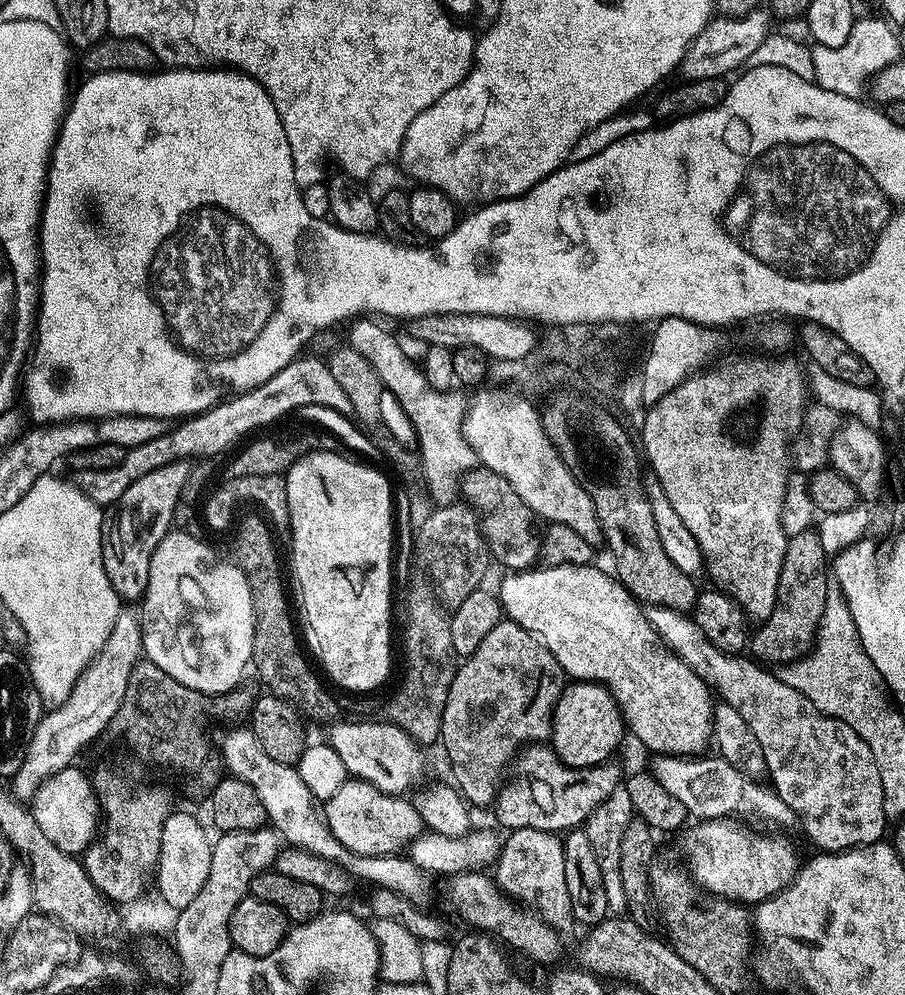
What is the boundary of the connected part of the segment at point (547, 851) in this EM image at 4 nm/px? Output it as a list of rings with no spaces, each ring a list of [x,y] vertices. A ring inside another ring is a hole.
[[[533,828],[511,829],[503,837],[494,870],[496,883],[513,900],[535,910],[545,922],[557,929],[573,927],[570,894],[566,894],[564,841],[557,833]]]

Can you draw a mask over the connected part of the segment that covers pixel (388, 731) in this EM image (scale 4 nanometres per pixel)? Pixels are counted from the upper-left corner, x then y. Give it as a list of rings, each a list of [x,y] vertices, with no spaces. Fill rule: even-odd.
[[[356,720],[353,724],[340,723],[331,725],[330,743],[345,763],[349,777],[370,782],[384,792],[407,793],[412,776],[420,772],[421,749],[416,741],[391,722],[371,724],[368,720]]]

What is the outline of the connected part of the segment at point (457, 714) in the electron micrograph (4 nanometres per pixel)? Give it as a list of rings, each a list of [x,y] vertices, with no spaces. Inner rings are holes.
[[[507,618],[500,619],[498,626],[494,626],[494,630],[490,630],[490,634],[486,634],[486,639],[478,645],[478,650],[474,650],[474,654],[467,656],[457,667],[454,682],[450,682],[450,694],[446,694],[446,710],[442,710],[440,740],[452,763],[451,779],[469,805],[491,805],[502,780],[500,771],[509,767],[521,748],[551,737],[552,715],[565,683],[564,668],[539,636]]]

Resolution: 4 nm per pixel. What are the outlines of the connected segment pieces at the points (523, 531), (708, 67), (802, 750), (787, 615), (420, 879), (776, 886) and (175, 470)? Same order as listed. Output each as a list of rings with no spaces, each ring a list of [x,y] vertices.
[[[483,466],[472,468],[463,473],[459,495],[463,503],[476,513],[480,533],[484,535],[484,543],[495,563],[497,560],[505,564],[508,570],[528,570],[540,560],[542,528],[539,528],[538,517],[530,506],[526,506],[526,502],[522,502],[522,498],[518,498],[514,486],[510,486],[502,474],[494,474],[494,470]]]
[[[757,10],[748,12],[745,16],[720,16],[709,20],[708,25],[692,39],[692,44],[680,59],[679,75],[682,74],[684,80],[728,78],[737,70],[743,69],[747,58],[762,45],[770,33],[767,15],[769,16],[767,11]]]
[[[649,607],[647,614],[648,621],[676,656],[682,658],[723,703],[735,707],[750,726],[762,746],[771,787],[782,798],[789,813],[800,819],[805,834],[817,844],[817,849],[847,852],[849,848],[879,844],[885,839],[881,775],[870,754],[870,746],[866,746],[846,722],[822,714],[810,698],[779,680],[775,671],[763,672],[755,659],[718,650],[718,646],[698,630],[691,615],[654,607]]]
[[[809,530],[802,534],[788,537],[786,554],[782,558],[782,574],[778,574],[778,594],[774,602],[774,610],[770,618],[759,625],[760,628],[751,633],[750,652],[757,661],[769,660],[769,665],[779,666],[789,660],[803,657],[811,649],[816,639],[816,628],[820,625],[822,610],[826,610],[826,598],[830,587],[830,556],[824,552],[822,542],[816,530]]]
[[[244,726],[229,734],[224,742],[222,764],[225,769],[229,768],[232,771],[229,773],[235,779],[246,782],[258,794],[262,806],[266,806],[268,824],[291,847],[313,852],[322,858],[341,864],[347,870],[349,877],[356,879],[357,876],[360,880],[369,880],[369,885],[394,890],[411,900],[413,904],[423,905],[424,899],[431,894],[432,884],[428,881],[431,880],[429,873],[420,869],[411,859],[400,854],[359,856],[347,849],[328,828],[328,822],[318,807],[317,798],[307,788],[297,769],[291,764],[274,762],[274,758],[270,758],[270,754],[262,750],[262,742],[258,742],[251,727]]]
[[[702,820],[693,823],[693,828],[685,827],[683,863],[688,875],[707,892],[745,906],[760,906],[792,883],[800,871],[802,856],[786,837],[755,832],[740,820]]]
[[[175,460],[162,466],[162,470],[138,478],[118,502],[104,508],[102,562],[106,578],[110,578],[110,586],[114,586],[121,601],[143,600],[146,582],[150,578],[150,558],[154,558],[155,548],[173,527],[172,519],[176,516],[176,507],[182,504],[180,495],[182,486],[186,486],[189,467],[187,460]]]

